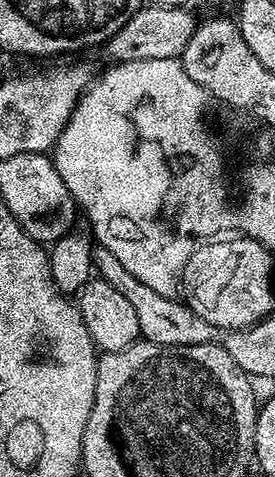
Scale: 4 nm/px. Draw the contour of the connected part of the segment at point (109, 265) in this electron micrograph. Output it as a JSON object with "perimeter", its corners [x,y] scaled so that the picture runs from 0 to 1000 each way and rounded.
{"perimeter":[[[364,512],[338,516],[335,543],[360,583],[385,587],[415,606],[425,606],[429,614],[440,614],[444,623],[455,623],[458,631],[484,642],[487,656],[498,658],[509,704],[527,717],[582,721],[593,727],[673,727],[691,721],[742,719],[785,719],[815,730],[825,727],[829,715],[847,706],[851,692],[764,681],[676,635],[589,623],[560,606],[535,604],[480,572],[465,572],[444,551],[429,547],[429,539],[415,530],[400,530],[378,516]]]}

